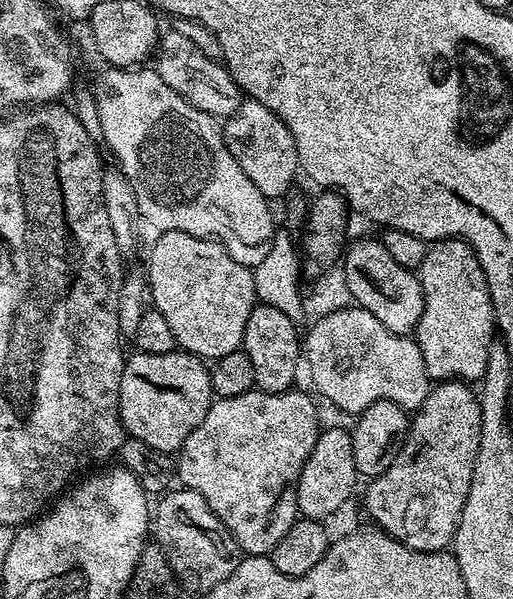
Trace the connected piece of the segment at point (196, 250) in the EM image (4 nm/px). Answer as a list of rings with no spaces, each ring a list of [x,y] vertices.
[[[163,232],[157,238],[159,240],[150,248],[148,296],[152,304],[154,300],[156,311],[164,314],[164,322],[172,326],[175,345],[210,362],[229,352],[239,351],[248,314],[252,314],[256,303],[253,271],[236,262],[236,258],[226,253],[217,240],[207,240],[204,236],[193,236],[187,232]]]

